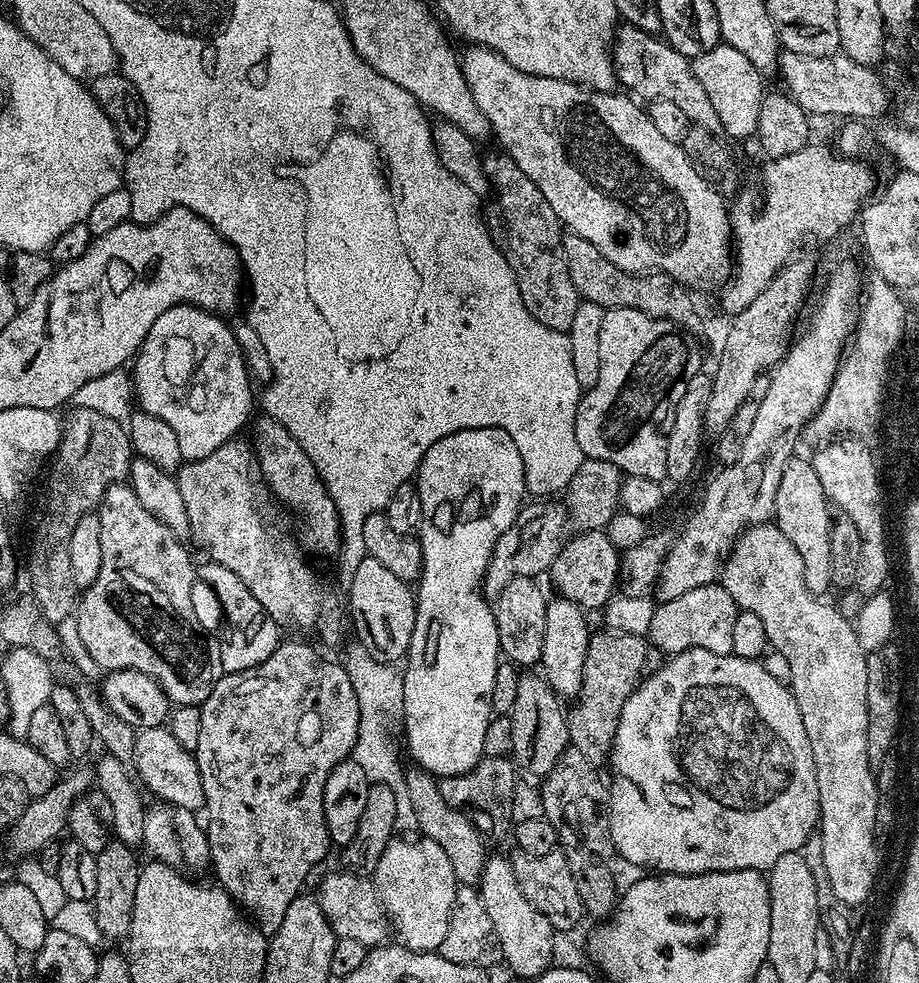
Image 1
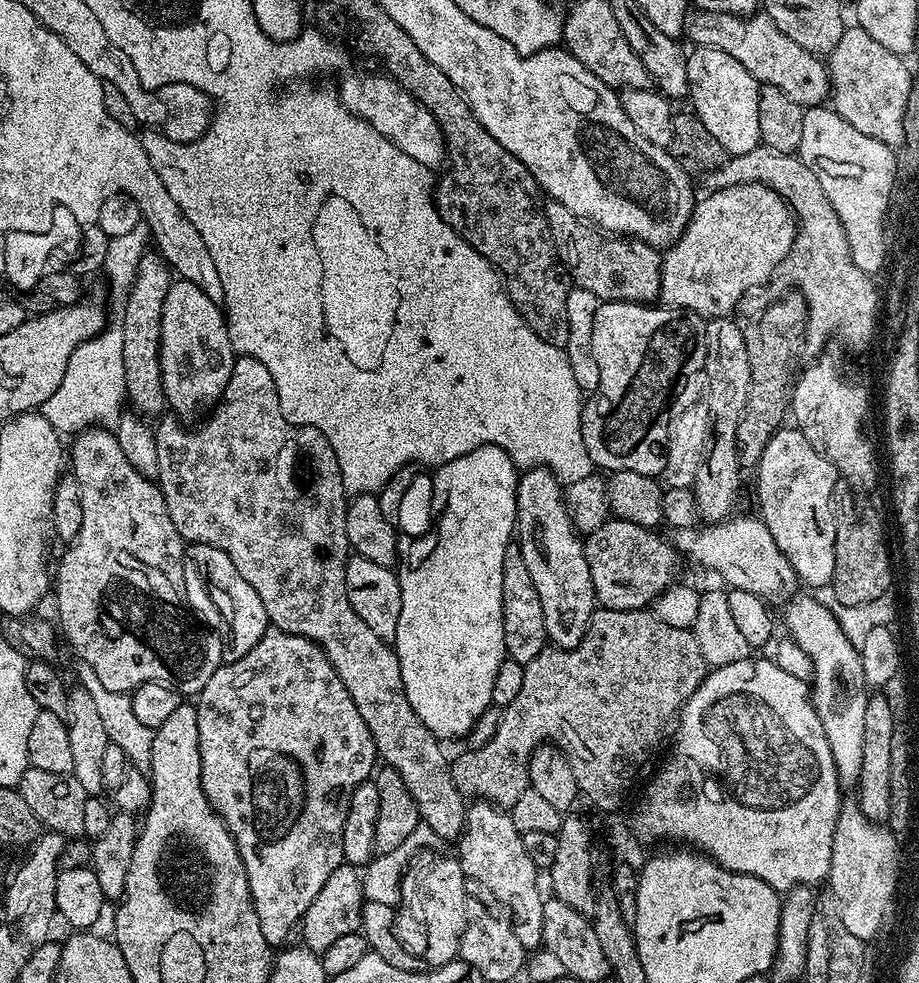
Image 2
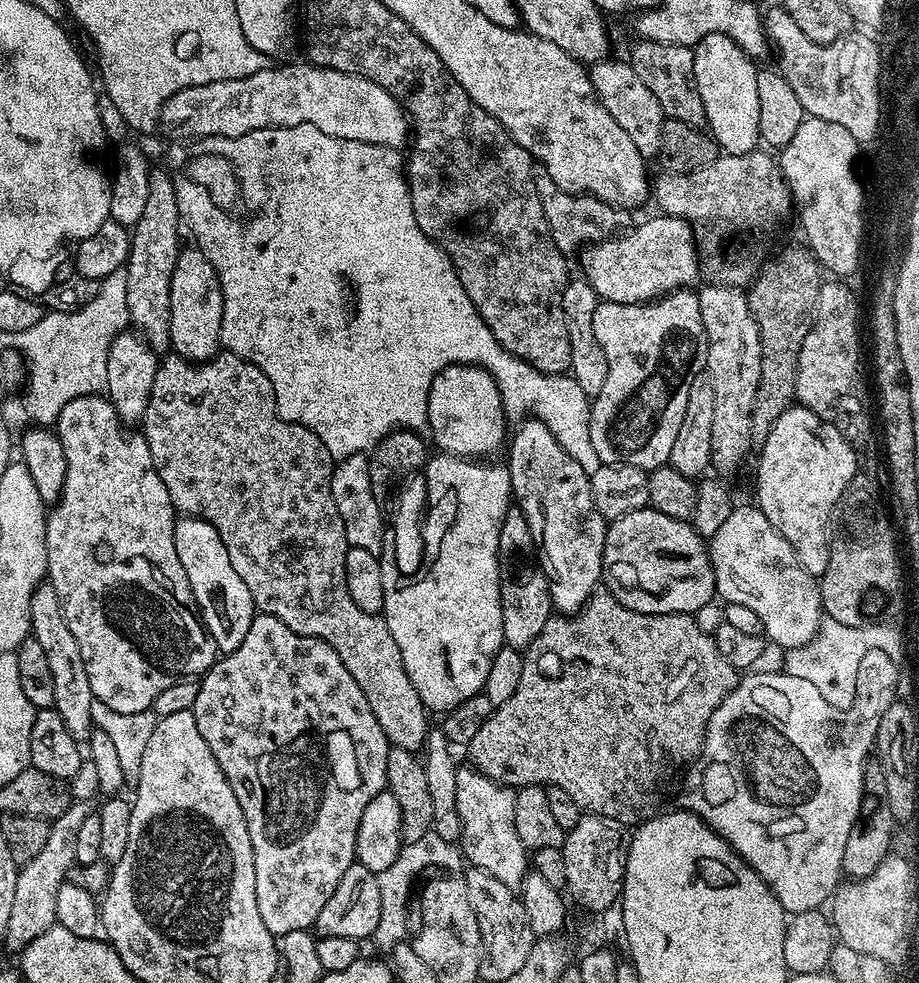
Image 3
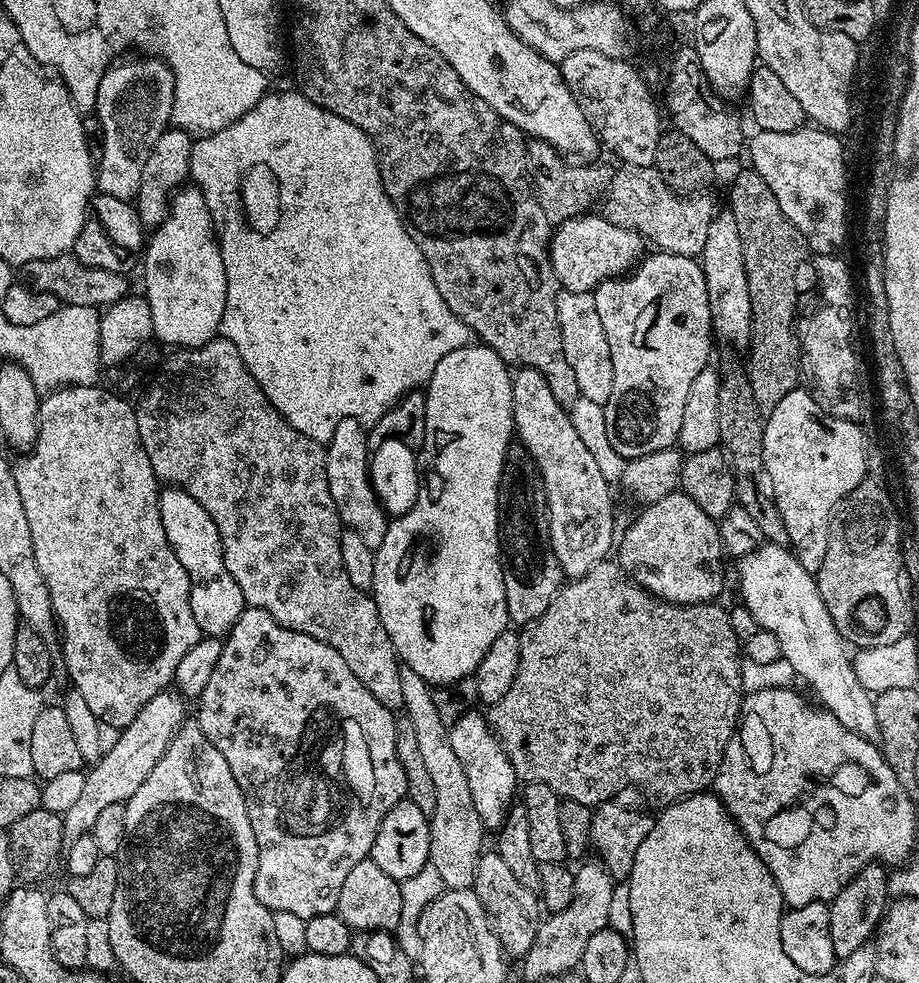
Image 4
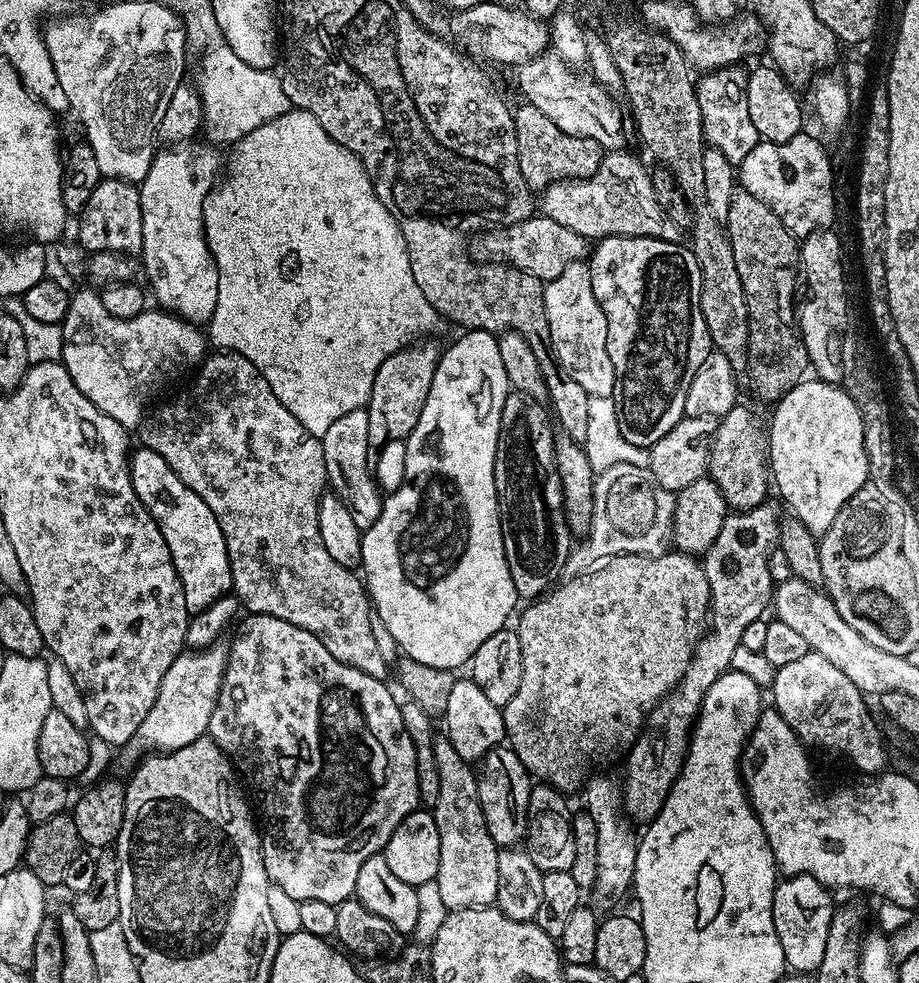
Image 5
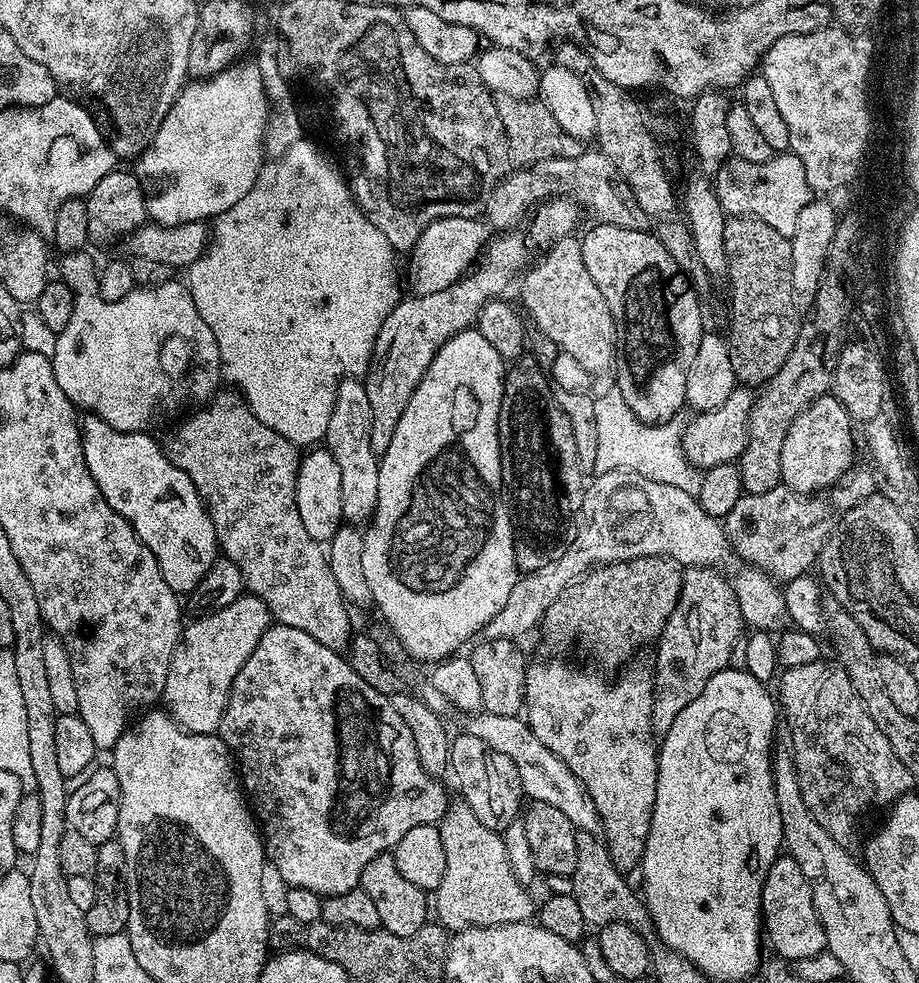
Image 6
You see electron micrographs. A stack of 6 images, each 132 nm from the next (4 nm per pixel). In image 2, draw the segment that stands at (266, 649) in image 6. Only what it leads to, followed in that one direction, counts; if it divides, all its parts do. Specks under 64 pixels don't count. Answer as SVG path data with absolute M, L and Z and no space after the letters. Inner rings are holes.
M269 627L267 634L261 638L258 646L254 646L254 650L250 650L250 654L242 654L242 658L221 663L220 668L210 674L210 682L206 682L206 686L199 692L195 706L198 714L198 746L202 758L202 790L212 809L224 819L224 824L238 846L238 854L246 866L252 905L258 914L258 922L262 926L266 942L273 946L283 945L283 940L295 928L297 931L306 910L310 910L310 902L318 898L318 890L326 886L326 878L330 878L330 874L334 874L334 870L338 870L338 866L344 863L342 826L346 826L346 810L350 806L354 790L358 790L360 784L365 784L377 767L374 738L366 727L366 722L362 722L362 714L358 714L358 706L354 706L350 690L346 690L342 678L338 678L328 655L312 640L291 636L280 628Z

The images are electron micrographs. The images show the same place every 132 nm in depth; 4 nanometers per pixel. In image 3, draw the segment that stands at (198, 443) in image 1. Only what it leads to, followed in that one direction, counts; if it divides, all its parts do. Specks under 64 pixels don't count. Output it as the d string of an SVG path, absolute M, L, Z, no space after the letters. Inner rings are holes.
M185 247L174 266L172 278L171 351L193 362L207 362L221 347L222 286L214 266L206 254L195 247Z

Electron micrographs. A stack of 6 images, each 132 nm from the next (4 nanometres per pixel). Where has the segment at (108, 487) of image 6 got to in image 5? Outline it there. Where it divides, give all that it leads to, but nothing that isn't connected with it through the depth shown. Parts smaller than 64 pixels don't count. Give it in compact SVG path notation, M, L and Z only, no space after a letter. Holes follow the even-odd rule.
M143 446L137 449L131 453L129 465L134 492L154 518L162 538L166 538L166 546L170 546L170 558L182 582L189 613L206 610L210 602L218 602L218 598L232 592L230 558L226 538L222 538L222 526L218 526L218 518L214 518L210 506L166 466L166 458Z

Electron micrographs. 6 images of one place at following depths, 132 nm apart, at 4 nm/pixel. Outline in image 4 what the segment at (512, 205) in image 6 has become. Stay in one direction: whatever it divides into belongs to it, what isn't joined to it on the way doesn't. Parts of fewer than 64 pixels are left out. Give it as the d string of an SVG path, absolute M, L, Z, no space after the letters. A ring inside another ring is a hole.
M624 164L613 171L612 180L603 193L602 214L618 226L632 228L649 245L656 244L652 246L659 251L700 258L704 254L706 234L714 215L714 207L708 198L704 194L689 198L672 192L666 182L662 182L655 167Z

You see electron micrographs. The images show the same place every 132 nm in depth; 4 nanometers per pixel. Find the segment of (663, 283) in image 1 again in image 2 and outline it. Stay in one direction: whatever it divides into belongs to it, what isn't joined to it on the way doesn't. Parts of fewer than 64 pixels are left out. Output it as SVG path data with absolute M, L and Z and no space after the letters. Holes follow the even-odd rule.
M545 199L544 217L550 230L550 238L565 273L573 285L590 290L601 302L621 300L627 304L648 304L660 294L661 253L646 242L609 234L580 219L562 202Z

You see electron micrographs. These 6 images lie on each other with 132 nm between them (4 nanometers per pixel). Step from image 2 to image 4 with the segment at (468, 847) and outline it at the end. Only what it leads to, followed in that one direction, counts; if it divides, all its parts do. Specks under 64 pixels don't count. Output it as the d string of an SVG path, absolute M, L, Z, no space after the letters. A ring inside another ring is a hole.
M468 710L449 727L450 747L462 762L462 770L466 770L466 778L470 782L470 794L474 797L474 810L478 810L478 818L482 818L485 829L499 830L514 804L512 795L518 792L518 777L500 739L493 732L491 724L483 715Z

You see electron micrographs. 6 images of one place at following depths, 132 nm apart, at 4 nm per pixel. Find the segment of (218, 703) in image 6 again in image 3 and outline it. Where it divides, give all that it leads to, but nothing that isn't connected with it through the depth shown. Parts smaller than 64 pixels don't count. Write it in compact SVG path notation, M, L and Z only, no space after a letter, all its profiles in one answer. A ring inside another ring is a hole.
M69 803L67 810L49 823L46 843L42 845L41 852L35 858L30 858L30 862L19 865L14 882L14 902L10 902L10 922L6 922L6 934L2 937L2 944L13 954L23 952L30 942L34 942L34 938L38 938L38 934L56 923L58 890L69 879L76 864L74 846L82 821L88 815L90 808L87 803Z

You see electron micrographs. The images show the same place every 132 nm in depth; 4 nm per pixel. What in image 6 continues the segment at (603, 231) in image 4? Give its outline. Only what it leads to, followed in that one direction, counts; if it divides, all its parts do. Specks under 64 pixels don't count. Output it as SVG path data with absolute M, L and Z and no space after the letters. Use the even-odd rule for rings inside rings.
M447 216L432 220L413 246L408 260L406 284L418 296L434 294L434 290L446 290L455 280L460 280L479 261L490 240L490 228L476 216Z

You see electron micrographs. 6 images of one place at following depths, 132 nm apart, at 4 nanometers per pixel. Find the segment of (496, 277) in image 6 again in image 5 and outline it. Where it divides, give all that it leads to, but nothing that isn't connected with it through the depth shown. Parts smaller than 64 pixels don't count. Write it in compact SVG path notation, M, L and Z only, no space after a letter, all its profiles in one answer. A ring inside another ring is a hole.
M428 338L390 354L390 358L378 366L366 405L370 418L369 453L377 454L388 442L407 440L414 426L418 426L418 417L422 415L422 406L426 406L430 382L434 382L434 370L440 361L441 351L441 345L436 345L432 338Z

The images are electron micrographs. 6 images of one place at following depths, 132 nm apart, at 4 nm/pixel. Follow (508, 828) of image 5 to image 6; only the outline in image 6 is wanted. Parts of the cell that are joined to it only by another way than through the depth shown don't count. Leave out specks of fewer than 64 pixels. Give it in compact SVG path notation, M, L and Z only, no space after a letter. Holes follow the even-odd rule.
M465 732L459 733L459 735L455 735L452 739L451 762L449 764L451 775L454 774L458 780L458 786L463 795L461 797L470 806L474 814L477 815L478 822L481 822L482 826L486 826L487 829L503 833L506 826L510 826L519 819L524 802L517 767L514 766L514 762L510 761L510 758L506 757L506 754L500 754L491 749L482 739Z

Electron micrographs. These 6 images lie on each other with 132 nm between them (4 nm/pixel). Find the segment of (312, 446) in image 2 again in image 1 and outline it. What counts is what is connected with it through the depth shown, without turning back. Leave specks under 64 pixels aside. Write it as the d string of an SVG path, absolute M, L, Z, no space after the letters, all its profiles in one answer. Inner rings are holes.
M244 438L227 440L222 446L218 446L218 450L214 450L214 454L181 464L175 477L178 491L182 494L182 503L186 506L188 536L208 555L205 557L211 563L226 566L226 570L234 570L234 574L242 578L246 590L250 590L250 594L254 594L254 598L262 602L266 614L270 614L276 624L285 629L297 628L300 632L316 632L317 638L326 647L339 649L346 640L345 605L337 589L332 586L327 588L316 577L315 570L304 561L306 556L294 535L294 528L292 532L293 517L279 503L274 502L264 477L260 475L260 467L256 464L256 454L251 443ZM412 766L412 769L409 767L405 771L405 782L410 792L410 801L413 802L414 814L418 818L419 831L427 839L438 842L442 850L446 850L446 858L450 858L450 866L460 884L479 885L484 864L489 858L489 853L484 852L485 837L480 835L480 831L462 813L454 810L454 806L446 803L437 777L432 773L419 766Z

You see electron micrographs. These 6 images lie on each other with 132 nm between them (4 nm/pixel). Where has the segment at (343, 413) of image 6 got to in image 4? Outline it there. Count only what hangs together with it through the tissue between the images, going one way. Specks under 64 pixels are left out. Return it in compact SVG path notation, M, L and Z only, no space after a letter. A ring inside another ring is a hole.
M342 418L342 422L334 426L334 438L330 438L326 445L326 482L330 486L330 498L334 498L341 525L347 531L359 534L366 546L376 549L382 546L382 538L386 538L390 516L376 496L371 482L370 445L364 432L367 432L365 425L354 418Z

